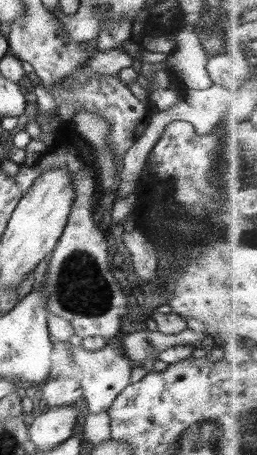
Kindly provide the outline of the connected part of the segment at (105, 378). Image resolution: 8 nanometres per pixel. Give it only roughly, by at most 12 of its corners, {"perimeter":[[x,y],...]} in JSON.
{"perimeter":[[104,345],[75,361],[83,375],[81,406],[106,412],[131,384],[135,365]]}

